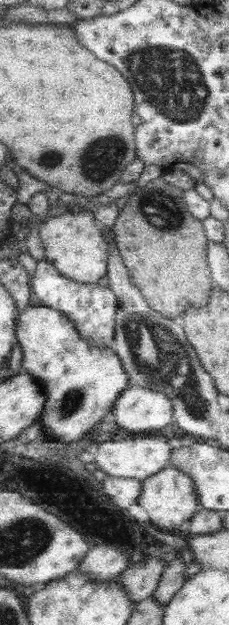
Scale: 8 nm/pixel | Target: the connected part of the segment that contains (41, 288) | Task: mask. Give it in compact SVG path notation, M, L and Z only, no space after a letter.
M46 259L37 262L36 270L32 276L34 294L40 300L41 306L47 306L62 311L74 320L75 327L83 339L91 345L111 346L114 342L117 327L117 315L121 303L110 286L99 286L97 283L79 283L69 279Z

